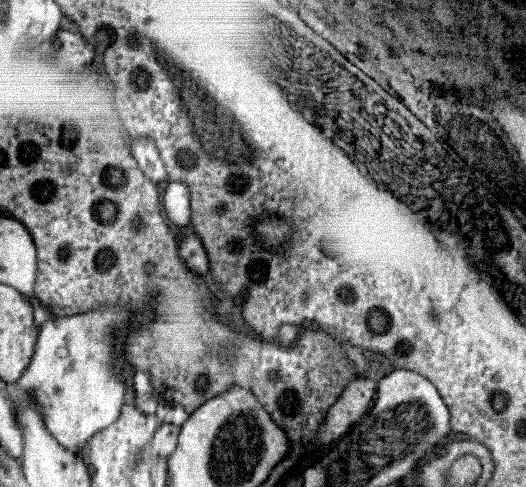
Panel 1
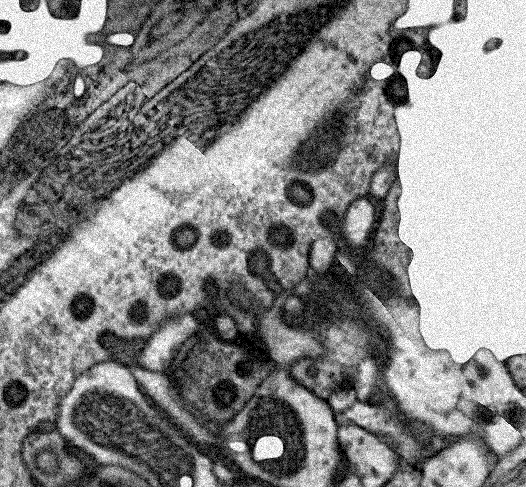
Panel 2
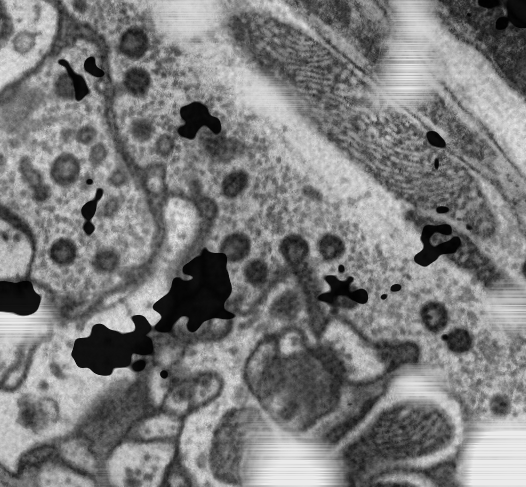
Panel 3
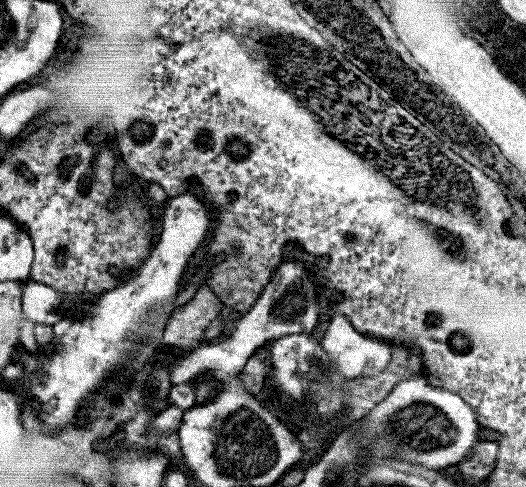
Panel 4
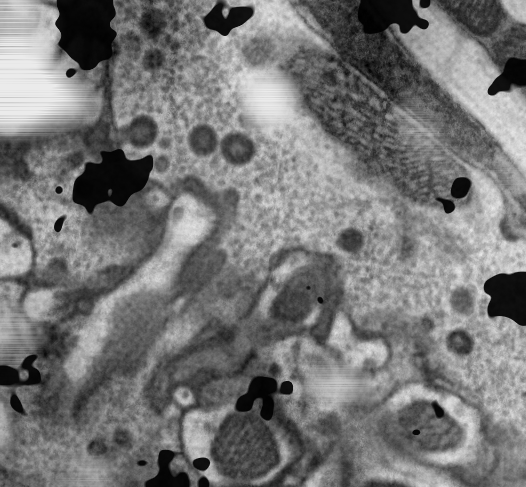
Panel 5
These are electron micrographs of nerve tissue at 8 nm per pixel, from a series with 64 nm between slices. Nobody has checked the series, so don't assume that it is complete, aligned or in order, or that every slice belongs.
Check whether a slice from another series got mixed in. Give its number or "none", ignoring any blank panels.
none

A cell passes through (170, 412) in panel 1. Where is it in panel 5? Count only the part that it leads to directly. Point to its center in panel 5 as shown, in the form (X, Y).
(187, 398)

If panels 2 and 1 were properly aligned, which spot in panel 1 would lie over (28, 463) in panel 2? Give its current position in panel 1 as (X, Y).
(487, 472)

